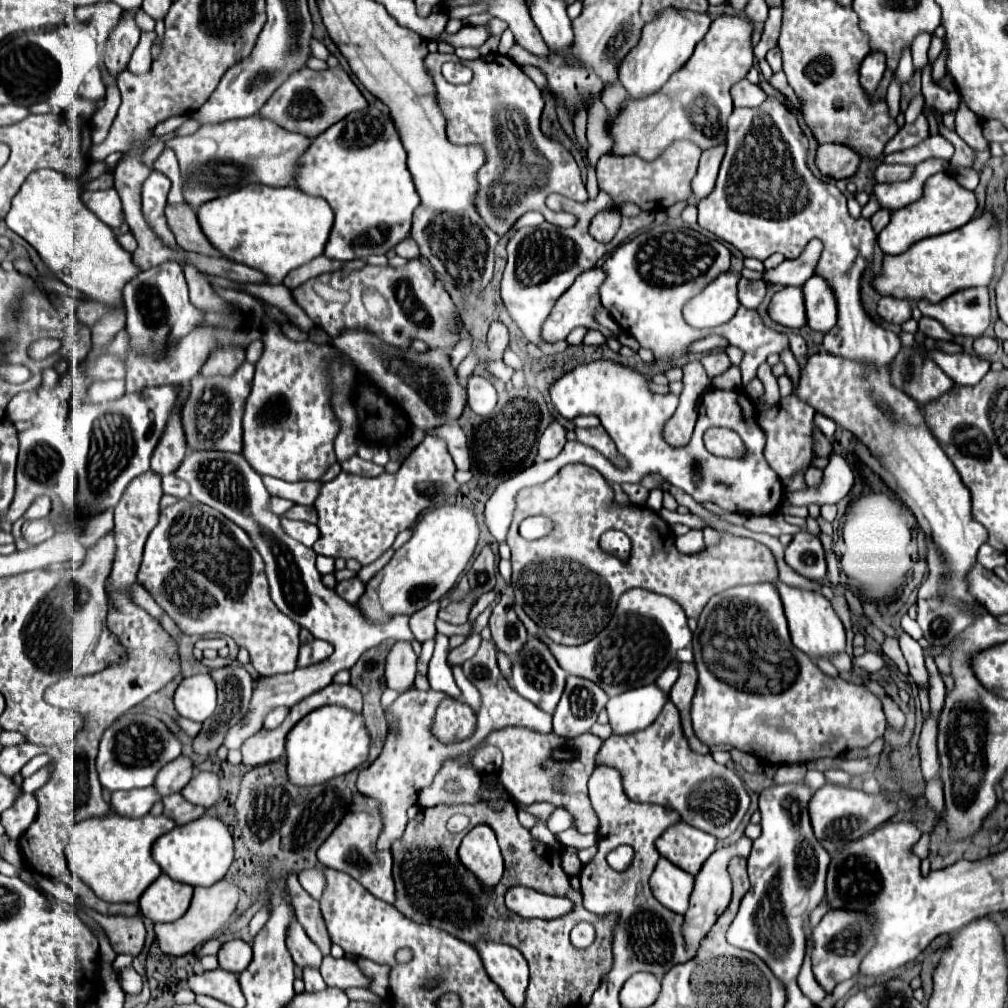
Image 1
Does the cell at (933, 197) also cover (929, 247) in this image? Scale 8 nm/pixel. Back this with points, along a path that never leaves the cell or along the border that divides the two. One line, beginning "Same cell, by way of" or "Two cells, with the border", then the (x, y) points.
Two cells, with the border (903, 254), (913, 245), (916, 245), (916, 242), (929, 237), (939, 237), (939, 235), (952, 233), (954, 230), (959, 229)

